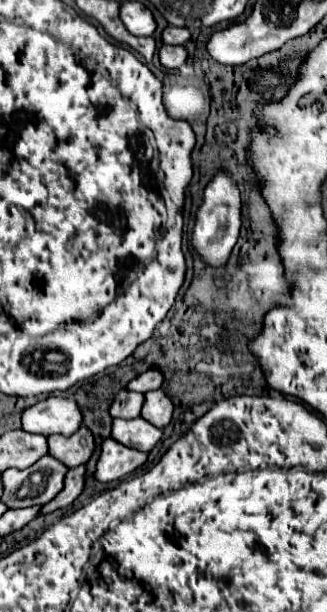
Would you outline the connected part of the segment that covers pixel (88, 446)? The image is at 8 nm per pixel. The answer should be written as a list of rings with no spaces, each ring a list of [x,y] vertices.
[[[81,425],[77,433],[71,437],[51,435],[49,437],[49,453],[63,461],[69,469],[87,463],[95,451],[95,437],[87,425]]]

